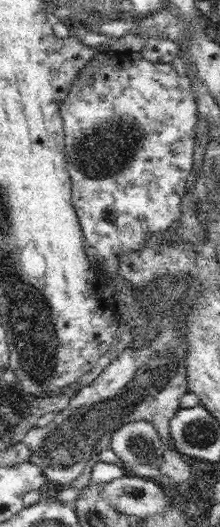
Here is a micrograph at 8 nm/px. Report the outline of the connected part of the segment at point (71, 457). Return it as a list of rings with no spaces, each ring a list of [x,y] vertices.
[[[166,316],[156,338],[150,339],[141,349],[134,349],[130,345],[126,347],[118,356],[110,359],[110,364],[97,378],[69,400],[67,407],[48,418],[48,424],[34,426],[25,434],[22,442],[31,452],[29,462],[42,470],[46,482],[68,486],[82,474],[92,456],[109,449],[111,436],[119,428],[135,420],[148,420],[163,438],[164,458],[159,471],[171,480],[174,505],[180,511],[185,511],[187,497],[179,494],[188,492],[193,475],[178,446],[172,442],[169,422],[180,410],[178,399],[189,392],[186,357],[188,352],[184,350],[184,340],[178,338],[178,330],[174,330],[174,318]]]

